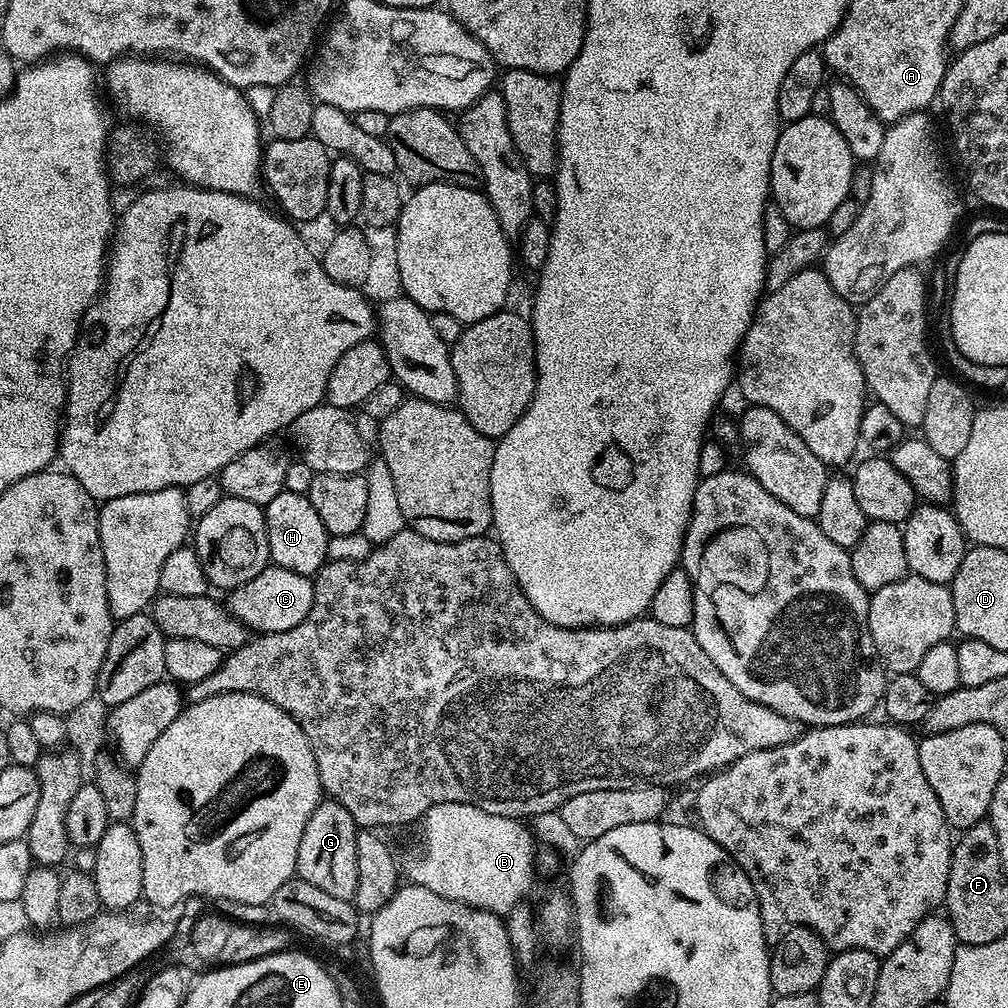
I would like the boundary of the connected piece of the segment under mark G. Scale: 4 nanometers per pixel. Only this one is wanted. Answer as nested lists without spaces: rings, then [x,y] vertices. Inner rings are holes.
[[[331,798],[321,799],[310,822],[306,822],[302,842],[298,844],[296,876],[310,882],[310,886],[318,886],[318,890],[326,890],[326,894],[334,894],[334,898],[355,901],[358,890],[357,831],[358,825],[350,818],[346,806]]]

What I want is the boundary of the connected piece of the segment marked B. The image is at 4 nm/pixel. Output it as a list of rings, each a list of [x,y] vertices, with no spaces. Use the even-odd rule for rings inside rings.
[[[442,802],[424,813],[419,828],[420,849],[402,864],[403,875],[411,883],[422,884],[442,898],[450,898],[454,902],[468,904],[472,908],[493,912],[501,918],[506,917],[520,900],[529,895],[527,892],[532,888],[533,862],[538,844],[532,835],[531,827],[523,819],[486,814],[486,810],[478,810],[478,806],[462,802]]]

